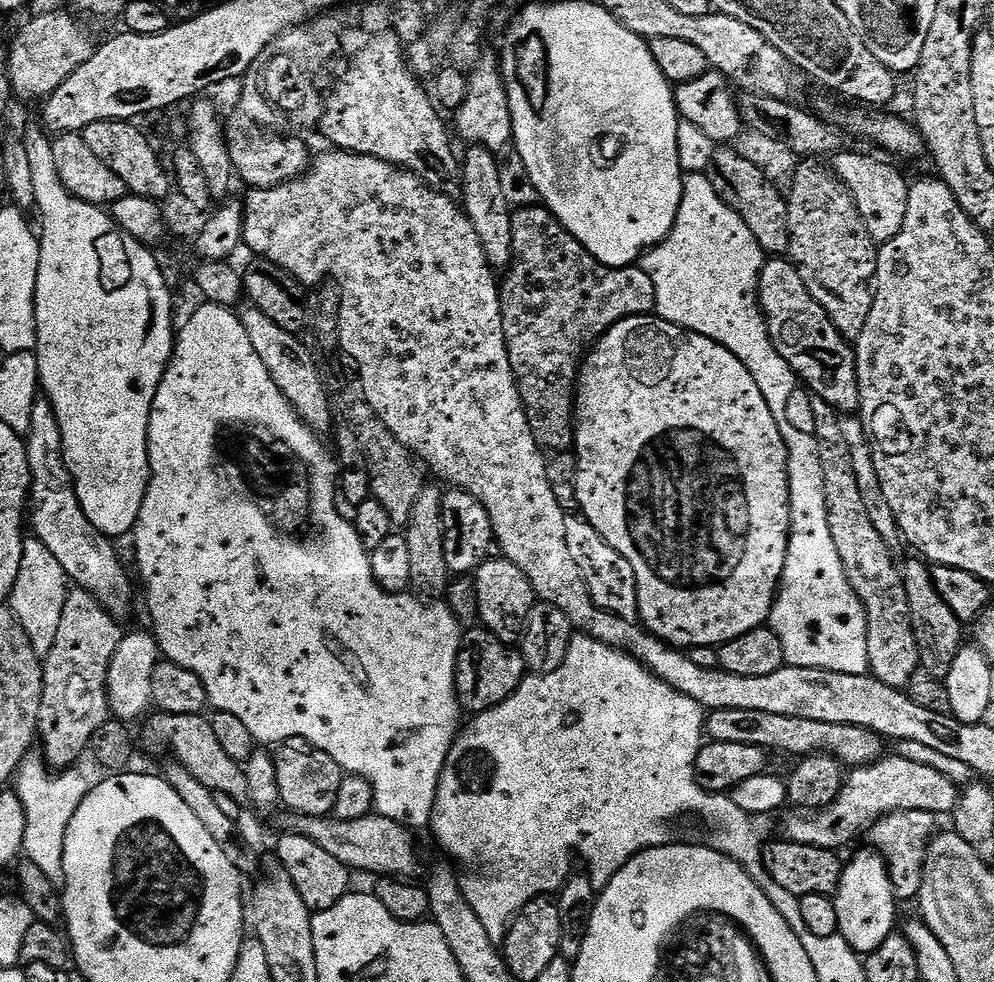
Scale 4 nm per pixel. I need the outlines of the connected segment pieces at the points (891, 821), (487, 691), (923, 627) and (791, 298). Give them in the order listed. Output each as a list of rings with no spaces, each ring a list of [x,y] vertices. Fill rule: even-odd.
[[[914,810],[913,812],[892,812],[889,816],[877,820],[867,829],[866,837],[873,849],[879,852],[888,865],[888,877],[892,880],[892,888],[896,891],[897,901],[915,901],[920,894],[920,883],[924,873],[924,858],[928,843],[938,831],[937,813]]]
[[[483,626],[467,629],[460,637],[460,653],[456,659],[456,698],[468,714],[479,714],[506,702],[524,681],[524,655],[519,647],[489,632]]]
[[[915,559],[908,560],[905,564],[903,562],[902,575],[910,602],[910,618],[914,626],[914,638],[918,642],[918,650],[920,651],[920,667],[926,670],[926,674],[934,674],[934,678],[945,681],[950,674],[950,666],[954,666],[954,658],[959,654],[962,647],[962,641],[960,641],[962,621],[956,617],[954,610],[950,610],[950,606],[946,606],[946,602],[942,602],[942,596],[938,594],[938,590],[932,581],[932,568],[923,559]]]
[[[788,258],[765,259],[764,269],[760,271],[760,281],[756,287],[756,296],[760,300],[760,308],[764,311],[764,321],[770,334],[770,342],[774,350],[796,373],[813,396],[820,396],[831,408],[840,414],[856,414],[860,410],[860,391],[858,390],[858,374],[856,373],[856,354],[853,345],[830,322],[826,310],[810,294],[806,282],[802,282],[802,274],[793,266]]]

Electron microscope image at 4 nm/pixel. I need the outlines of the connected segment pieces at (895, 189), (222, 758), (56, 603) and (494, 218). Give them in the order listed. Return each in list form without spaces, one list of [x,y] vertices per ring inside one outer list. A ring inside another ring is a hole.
[[[841,150],[831,157],[831,171],[848,187],[848,192],[858,206],[858,214],[862,214],[862,222],[866,222],[866,230],[877,245],[886,243],[898,230],[902,230],[902,222],[906,214],[906,198],[909,181],[892,164],[879,160],[876,156],[867,156],[864,152],[848,152]]]
[[[157,711],[155,715],[147,717],[148,725],[144,728],[146,743],[153,744],[156,748],[169,748],[176,755],[173,756],[175,763],[181,764],[211,792],[230,794],[230,798],[241,802],[248,800],[248,787],[242,764],[230,758],[230,755],[222,750],[222,745],[218,742],[214,730],[211,729],[211,722],[207,715],[166,714],[162,711]]]
[[[35,538],[25,539],[22,566],[18,570],[18,582],[14,582],[10,597],[10,607],[19,620],[22,630],[30,638],[34,650],[47,654],[54,646],[54,637],[58,635],[58,622],[62,622],[62,606],[70,591],[70,581],[62,570],[62,565],[46,546]]]
[[[472,146],[467,149],[468,153],[462,156],[462,183],[459,195],[464,196],[462,207],[470,218],[478,238],[482,242],[482,250],[486,254],[489,264],[493,269],[504,270],[512,263],[512,212],[508,208],[508,192],[504,189],[504,184],[500,181],[500,164],[495,153],[488,148]]]

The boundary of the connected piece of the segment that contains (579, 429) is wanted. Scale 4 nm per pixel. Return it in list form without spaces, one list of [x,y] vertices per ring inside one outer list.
[[[655,314],[626,316],[604,333],[585,355],[576,377],[574,397],[574,459],[576,500],[587,522],[606,543],[630,562],[637,576],[639,623],[653,636],[677,650],[716,648],[755,628],[765,627],[774,612],[780,579],[786,564],[790,530],[788,451],[780,433],[780,420],[766,406],[754,374],[742,366],[726,346],[697,332],[660,319]]]

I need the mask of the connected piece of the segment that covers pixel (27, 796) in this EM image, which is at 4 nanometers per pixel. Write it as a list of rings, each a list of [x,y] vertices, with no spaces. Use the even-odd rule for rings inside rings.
[[[36,754],[27,755],[16,769],[14,791],[26,812],[24,852],[30,854],[34,866],[39,866],[42,874],[50,878],[53,889],[63,889],[66,830],[70,826],[70,818],[74,818],[74,810],[82,806],[82,798],[86,798],[88,789],[85,779],[78,772],[64,770],[57,774]]]

